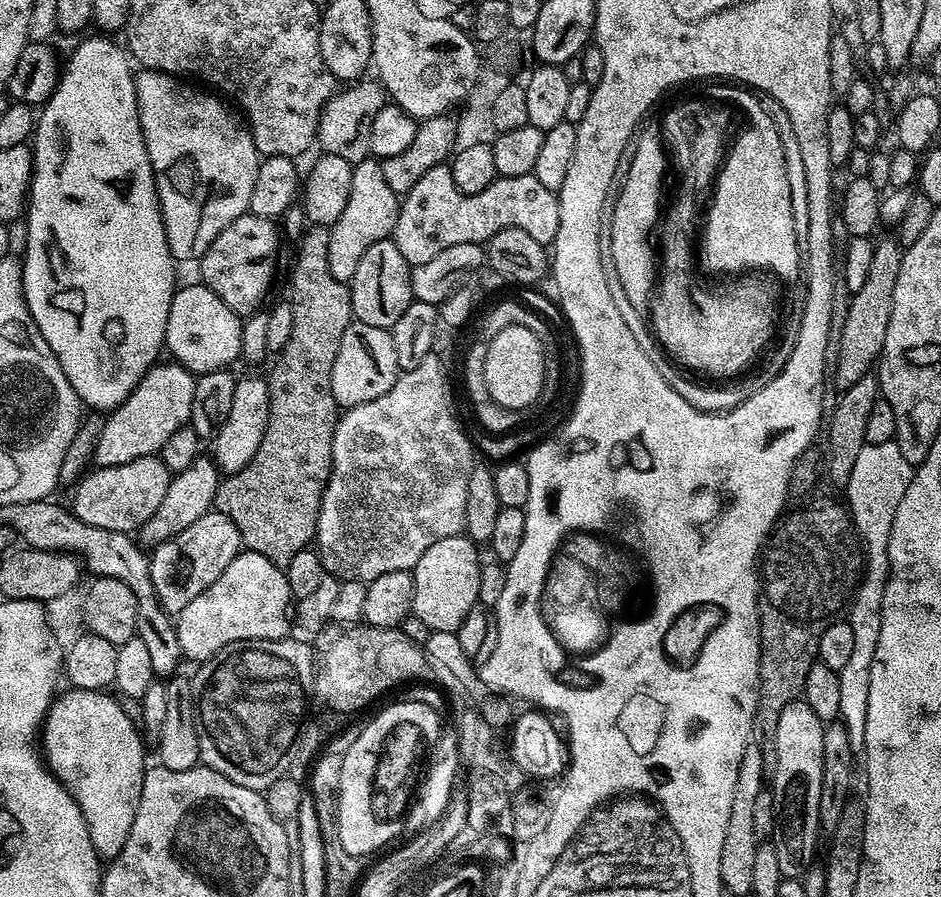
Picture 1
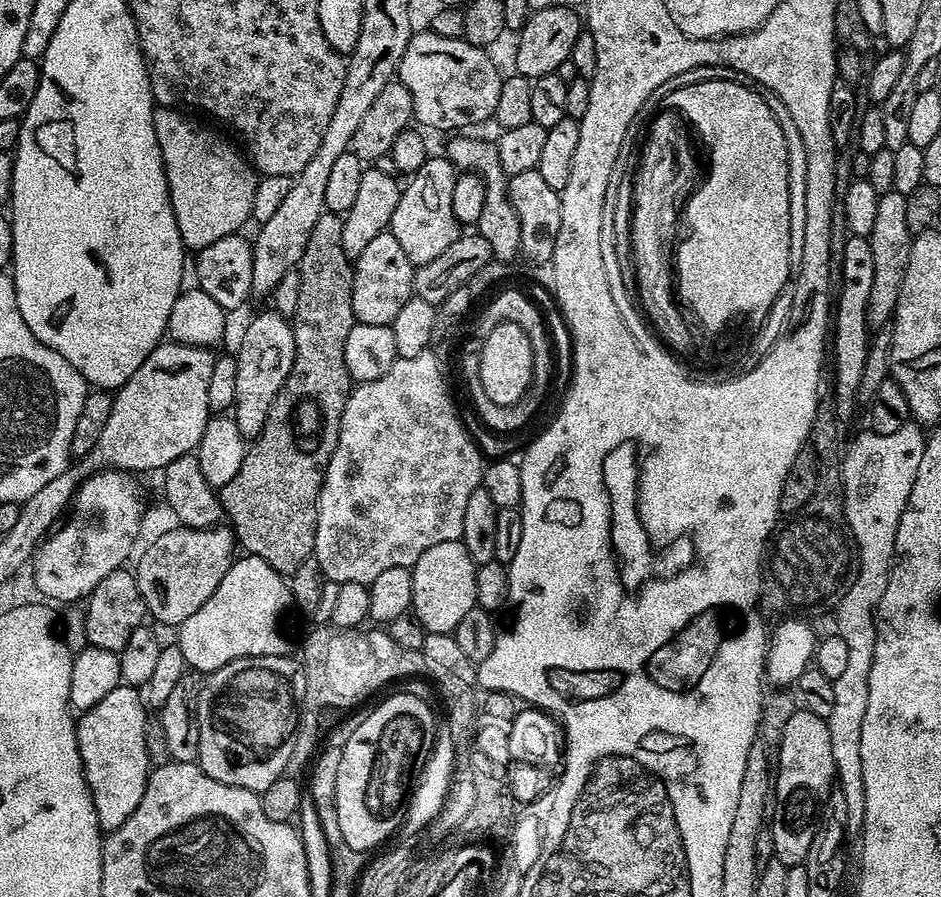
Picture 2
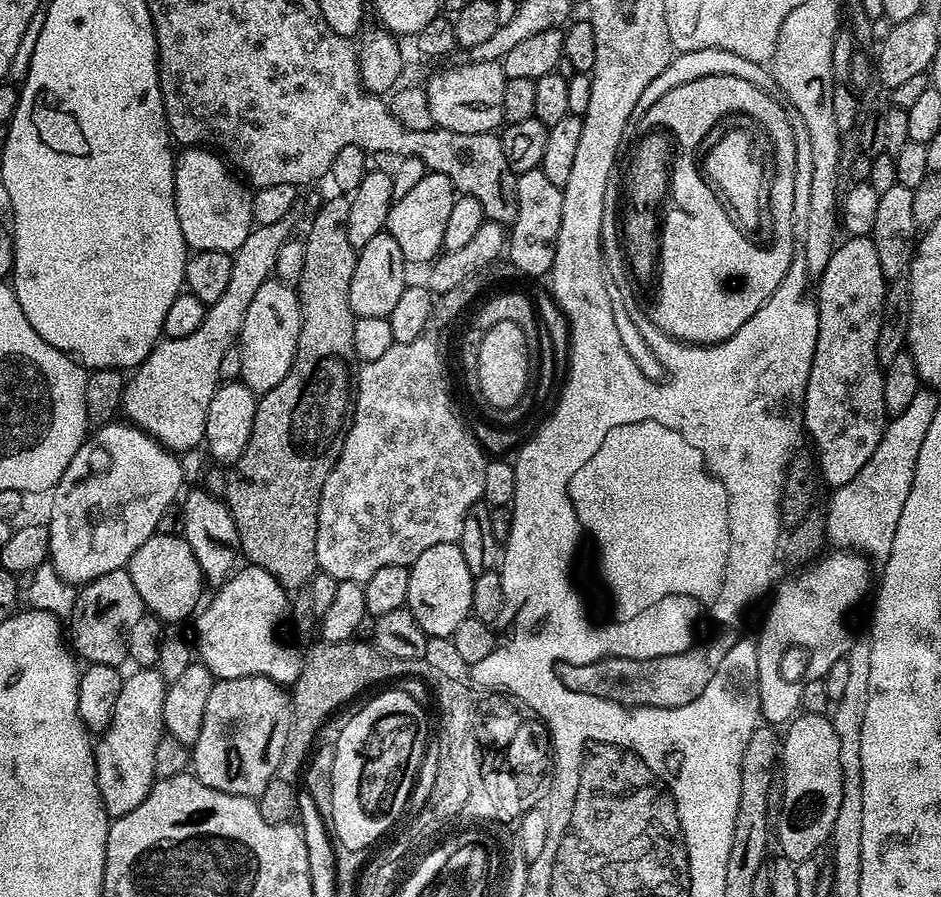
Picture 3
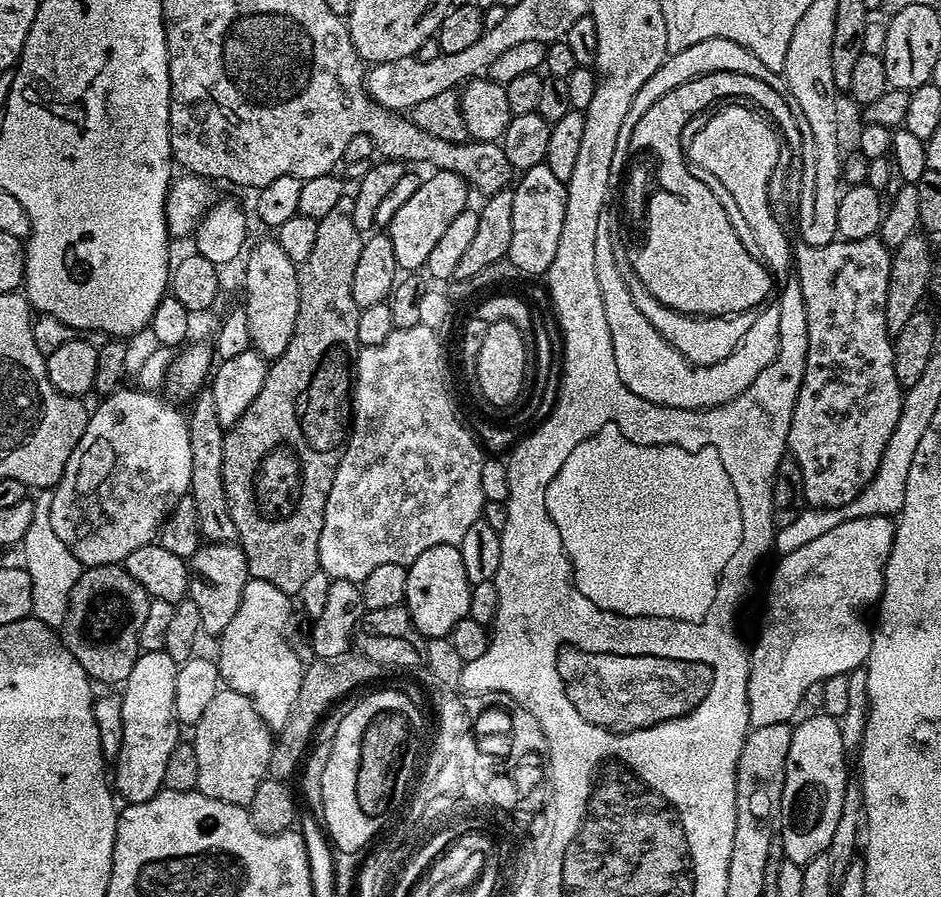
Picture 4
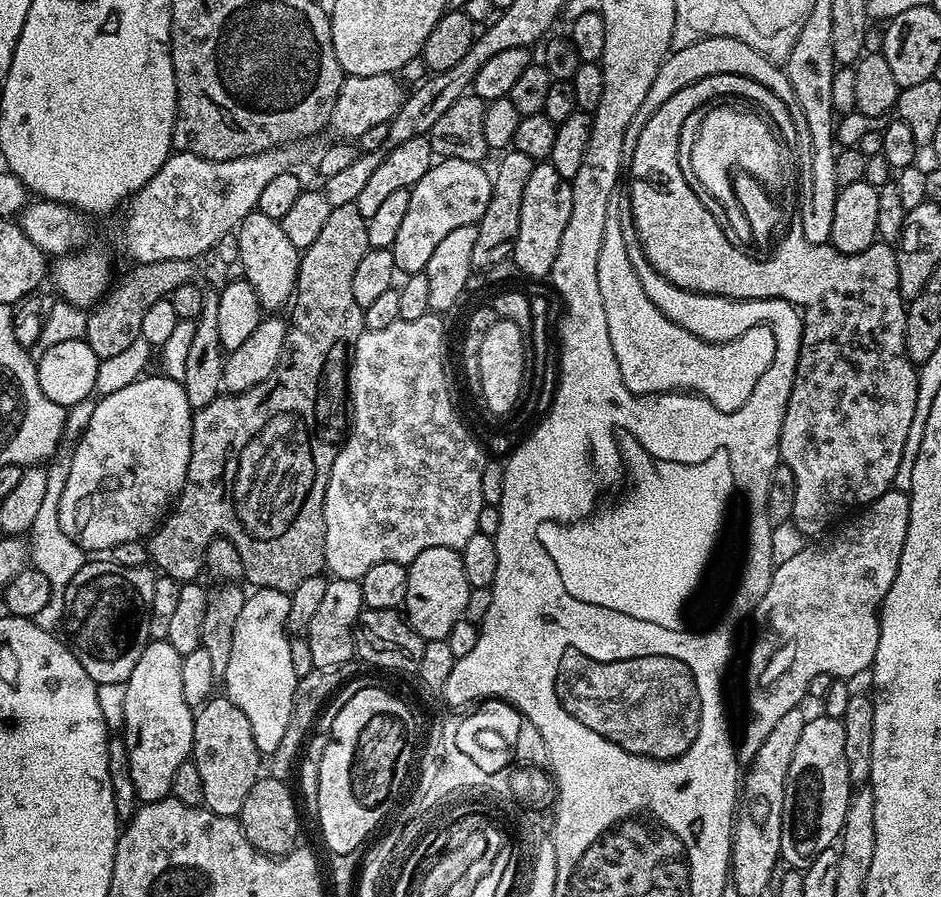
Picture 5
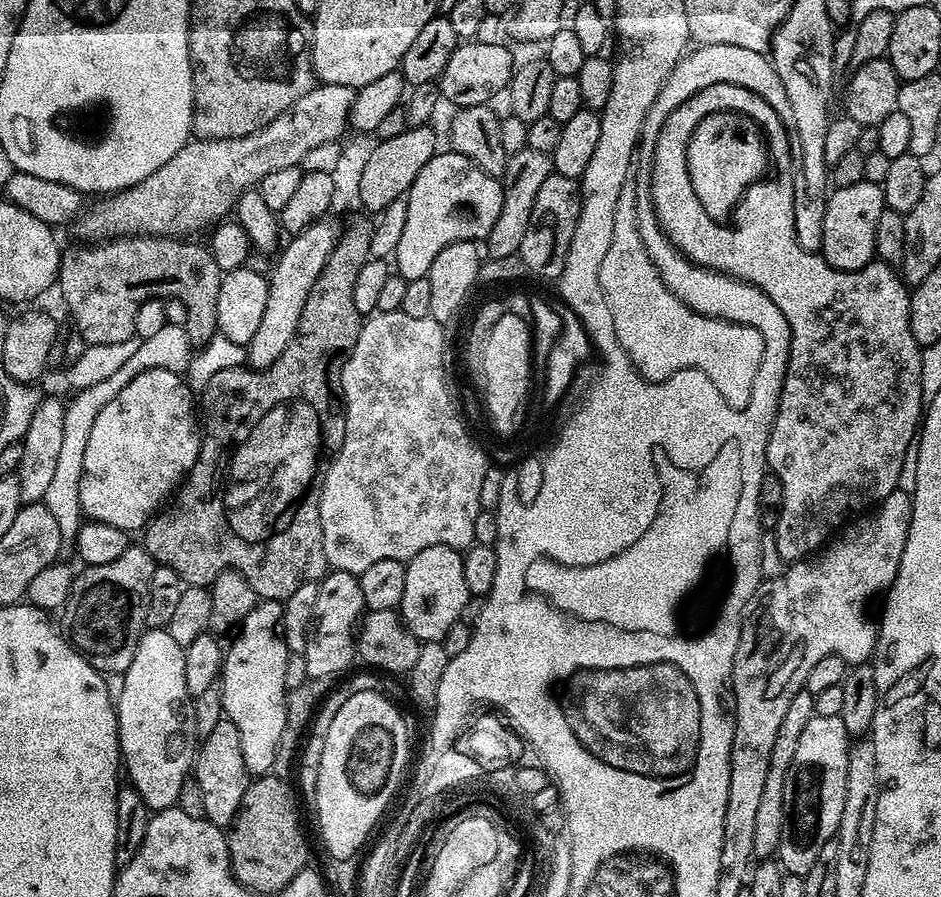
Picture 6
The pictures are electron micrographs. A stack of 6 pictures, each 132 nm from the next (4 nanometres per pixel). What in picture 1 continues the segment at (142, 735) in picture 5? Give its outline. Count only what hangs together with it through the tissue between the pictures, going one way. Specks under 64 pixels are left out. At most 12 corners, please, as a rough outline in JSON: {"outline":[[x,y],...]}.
{"outline":[[74,687],[42,755],[101,861],[126,846],[146,771],[115,695]]}

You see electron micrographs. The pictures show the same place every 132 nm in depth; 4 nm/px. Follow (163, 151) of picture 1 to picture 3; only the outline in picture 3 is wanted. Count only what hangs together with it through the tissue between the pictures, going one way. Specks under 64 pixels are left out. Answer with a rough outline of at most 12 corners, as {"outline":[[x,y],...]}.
{"outline":[[215,151],[175,157],[192,252],[236,252],[254,227],[249,189]]}

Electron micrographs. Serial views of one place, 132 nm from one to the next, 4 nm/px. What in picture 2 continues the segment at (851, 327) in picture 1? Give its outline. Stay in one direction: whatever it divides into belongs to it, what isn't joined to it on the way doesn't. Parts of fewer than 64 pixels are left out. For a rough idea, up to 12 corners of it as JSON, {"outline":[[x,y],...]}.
{"outline":[[883,193],[874,230],[869,325],[893,319],[914,233],[906,196]]}

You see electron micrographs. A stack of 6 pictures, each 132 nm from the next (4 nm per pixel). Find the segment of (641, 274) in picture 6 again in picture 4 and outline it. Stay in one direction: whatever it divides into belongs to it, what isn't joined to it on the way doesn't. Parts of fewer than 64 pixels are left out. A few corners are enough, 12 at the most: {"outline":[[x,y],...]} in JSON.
{"outline":[[598,214],[594,274],[618,378],[658,408],[717,408],[774,362],[782,313],[693,364],[634,304]]}

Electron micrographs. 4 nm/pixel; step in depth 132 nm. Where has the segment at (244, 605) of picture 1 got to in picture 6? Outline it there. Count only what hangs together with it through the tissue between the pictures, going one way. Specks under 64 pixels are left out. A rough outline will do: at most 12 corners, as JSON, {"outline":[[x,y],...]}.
{"outline":[[260,600],[218,681],[249,777],[286,730],[284,606]]}

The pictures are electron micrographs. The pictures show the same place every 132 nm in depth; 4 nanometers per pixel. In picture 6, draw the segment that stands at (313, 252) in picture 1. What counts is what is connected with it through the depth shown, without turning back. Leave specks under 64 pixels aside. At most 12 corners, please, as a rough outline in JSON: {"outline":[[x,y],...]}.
{"outline":[[372,220],[343,225],[268,368],[199,393],[198,458],[142,532],[193,588],[329,571],[328,381]]}

